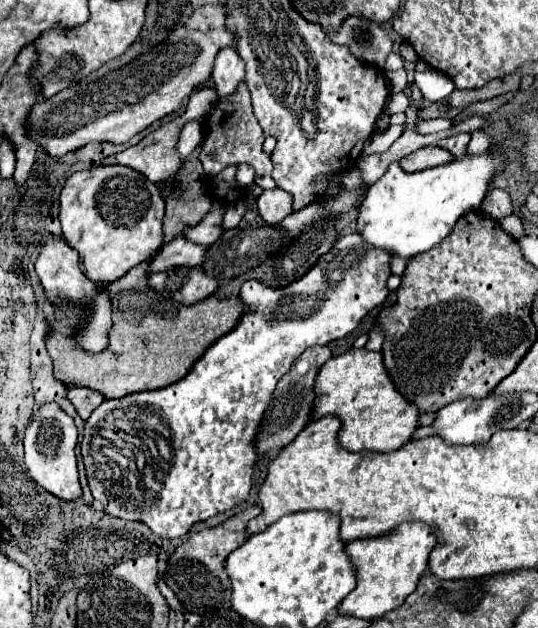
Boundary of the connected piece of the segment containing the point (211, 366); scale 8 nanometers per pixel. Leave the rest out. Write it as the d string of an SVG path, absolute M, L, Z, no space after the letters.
M352 233L352 235L344 235L344 237L340 237L338 239L338 243L332 247L332 251L330 253L326 253L324 257L320 257L320 261L300 279L300 281L296 281L296 283L292 283L292 285L288 285L288 287L284 287L284 289L270 289L270 287L266 287L266 285L262 285L260 281L246 281L244 285L242 285L242 291L240 291L240 299L242 299L242 303L244 305L248 305L248 311L244 313L244 317L240 319L240 323L236 325L236 329L232 329L228 335L224 335L224 337L220 337L208 351L206 351L206 355L204 357L200 357L198 361L196 361L196 365L192 367L192 371L184 377L184 379L180 379L180 381L176 381L176 383L172 383L172 385L168 385L168 387L164 387L164 389L156 389L156 391L142 391L142 393L132 393L132 395L126 395L126 397L122 397L122 399L104 399L94 411L92 411L92 415L90 415L90 419L86 421L86 429L84 429L84 439L80 441L80 449L82 449L82 459L84 459L84 469L86 469L86 477L88 477L88 485L90 485L90 491L92 491L92 497L94 497L94 501L96 503L100 503L100 507L102 507L102 511L104 513L108 513L108 515L112 515L112 517L120 517L120 519L124 519L124 521L142 521L142 523L146 523L156 535L162 535L162 537L170 537L170 539L176 539L176 537L182 537L182 535L186 535L188 531L190 531L190 527L194 525L194 523L198 523L198 521L206 521L206 519L210 519L210 517L214 517L214 515L218 515L218 513L224 513L224 511L228 511L228 509L232 509L234 505L238 505L238 503L244 503L246 499L248 499L248 493L250 493L250 487L252 487L252 471L254 471L254 465L256 465L256 449L252 449L254 447L254 435L256 435L256 429L258 429L258 425L260 425L260 421L262 421L262 415L264 415L264 411L268 409L268 403L270 403L270 399L272 399L272 391L274 391L274 387L276 387L276 383L280 381L280 377L282 375L286 375L288 373L288 369L292 367L292 363L308 349L308 347L314 347L314 345L326 345L326 343L330 343L330 341L336 341L336 339L342 339L342 337L346 337L346 335L350 335L358 325L360 325L360 321L374 309L374 307L378 307L378 305L382 305L384 303L384 299L388 297L388 287L386 287L386 281L388 281L388 277L392 275L392 271L390 271L390 261L392 261L392 253L384 253L384 249L372 249L372 245L364 245L364 237L360 237L360 233Z

